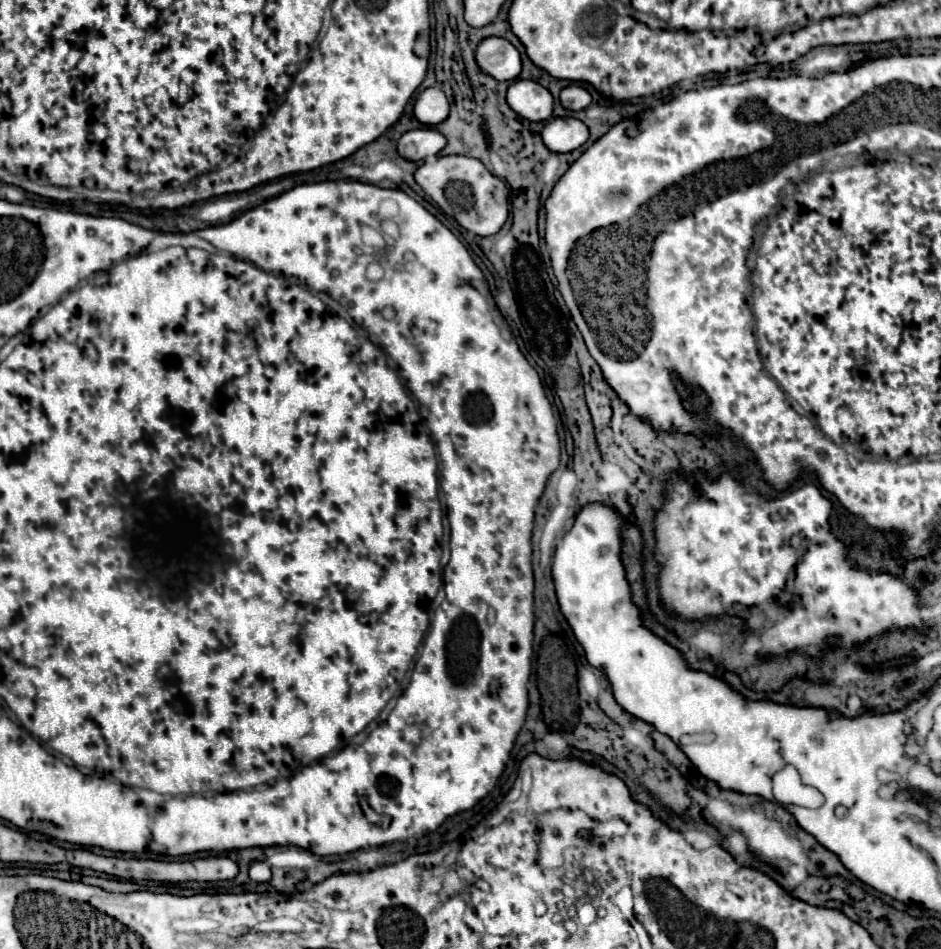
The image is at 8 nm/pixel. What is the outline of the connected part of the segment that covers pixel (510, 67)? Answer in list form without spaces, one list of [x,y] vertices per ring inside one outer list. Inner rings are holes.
[[[486,37],[480,41],[480,51],[476,49],[476,63],[482,73],[494,77],[496,81],[512,81],[522,69],[518,49],[500,37]]]

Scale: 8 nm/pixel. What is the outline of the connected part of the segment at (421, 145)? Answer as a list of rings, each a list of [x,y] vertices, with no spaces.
[[[414,129],[400,137],[398,153],[408,161],[422,161],[428,155],[436,155],[446,145],[442,133],[434,129]]]

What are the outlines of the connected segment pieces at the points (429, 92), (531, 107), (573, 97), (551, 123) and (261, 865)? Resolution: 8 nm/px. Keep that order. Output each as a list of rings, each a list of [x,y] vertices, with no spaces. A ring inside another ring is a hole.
[[[440,87],[424,89],[414,105],[414,115],[424,125],[438,125],[448,117],[448,99]]]
[[[516,79],[506,93],[506,101],[514,113],[528,121],[546,121],[552,115],[552,95],[536,81]]]
[[[570,85],[570,87],[564,87],[560,91],[560,103],[564,109],[580,111],[580,109],[586,109],[590,105],[590,101],[592,101],[592,97],[584,87]]]
[[[574,117],[548,119],[542,129],[544,145],[554,153],[570,153],[588,141],[588,127]]]
[[[254,861],[250,865],[250,879],[252,881],[258,881],[258,883],[268,883],[272,877],[270,873],[270,867],[264,863],[264,861]]]

